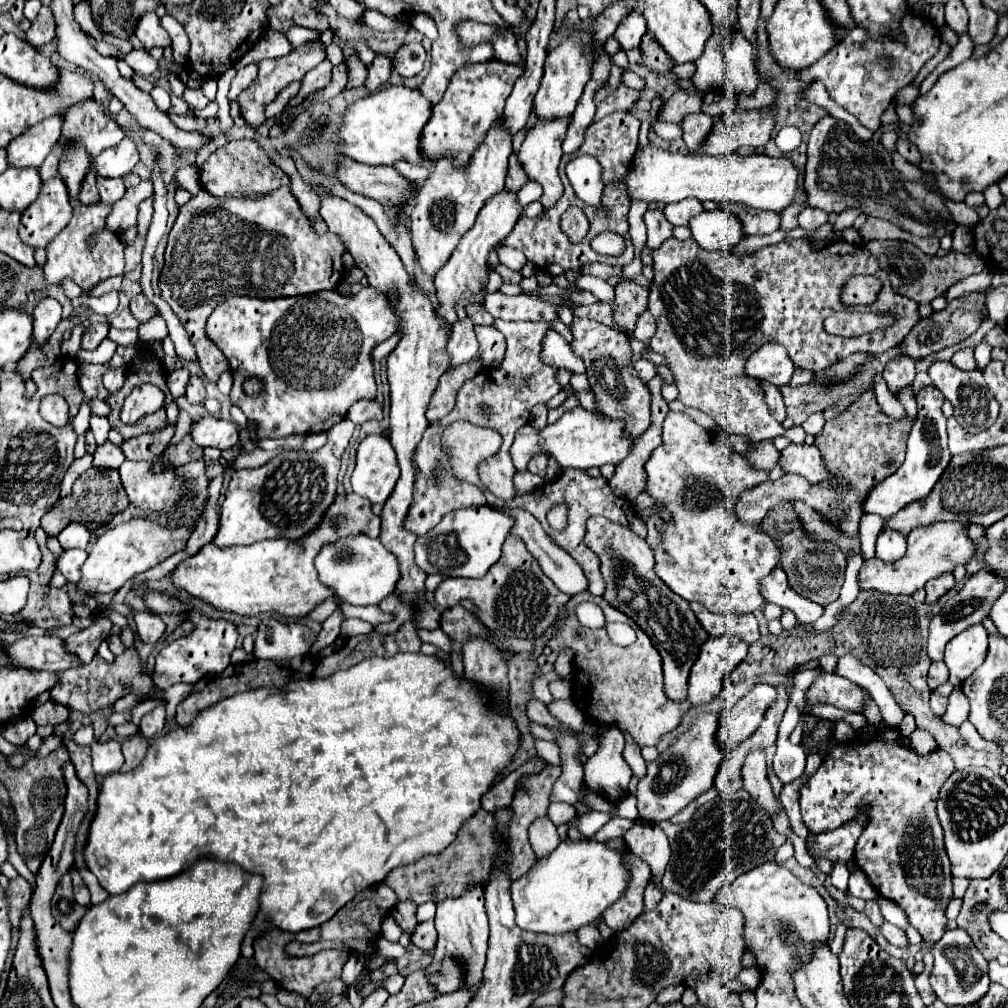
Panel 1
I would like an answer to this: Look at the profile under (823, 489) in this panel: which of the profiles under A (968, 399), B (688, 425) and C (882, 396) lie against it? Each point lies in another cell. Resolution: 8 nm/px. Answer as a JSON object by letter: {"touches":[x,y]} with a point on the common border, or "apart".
{"A":"apart","B":{"touches":[739,501]},"C":{"touches":[884,411]}}

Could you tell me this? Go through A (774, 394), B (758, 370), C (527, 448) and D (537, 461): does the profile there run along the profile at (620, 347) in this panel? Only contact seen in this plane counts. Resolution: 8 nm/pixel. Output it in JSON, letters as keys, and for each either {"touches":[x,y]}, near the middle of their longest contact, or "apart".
{"A":"apart","B":"apart","C":{"touches":[619,417]},"D":"apart"}

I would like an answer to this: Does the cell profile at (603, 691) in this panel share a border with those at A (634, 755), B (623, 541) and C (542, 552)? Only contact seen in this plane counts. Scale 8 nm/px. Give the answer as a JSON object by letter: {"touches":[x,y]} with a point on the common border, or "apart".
{"A":{"touches":[632,737]},"B":{"touches":[650,641]},"C":{"touches":[577,593]}}

